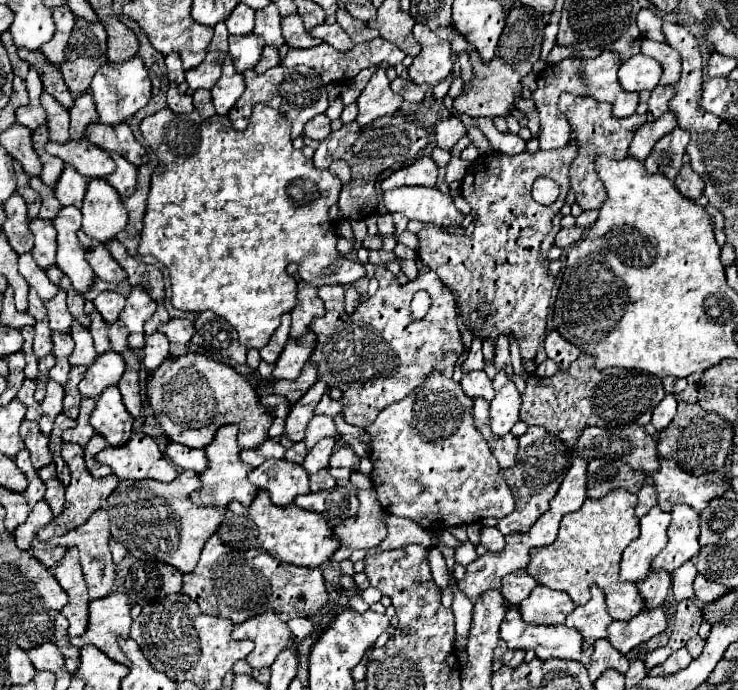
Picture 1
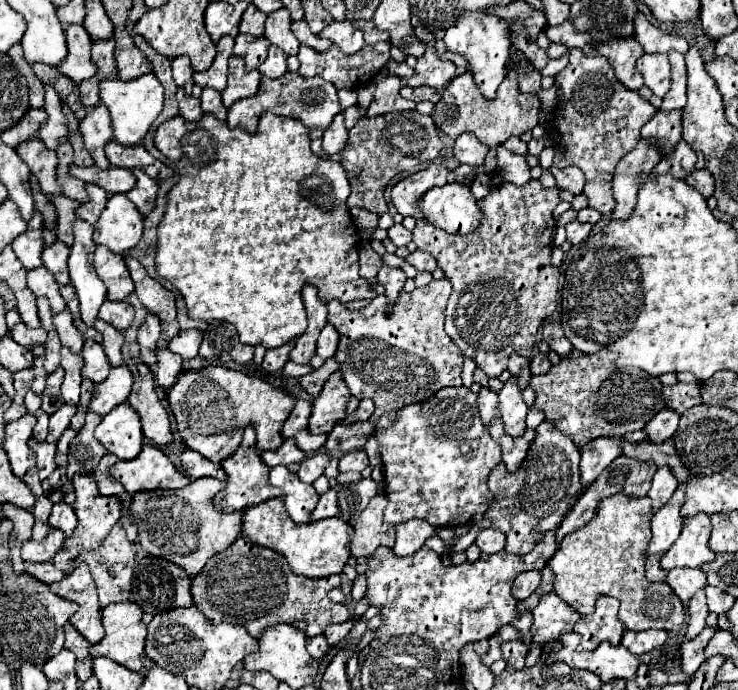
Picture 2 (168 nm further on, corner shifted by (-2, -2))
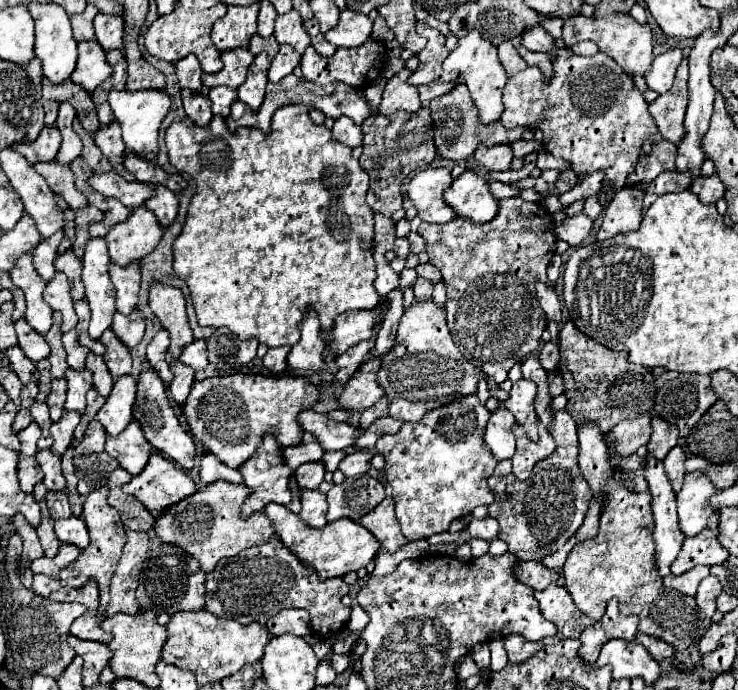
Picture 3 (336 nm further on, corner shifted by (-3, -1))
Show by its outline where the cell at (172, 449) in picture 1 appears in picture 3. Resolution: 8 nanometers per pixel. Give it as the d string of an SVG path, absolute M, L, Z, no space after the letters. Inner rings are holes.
M202 455L200 457L200 477L202 483L214 483L214 481L228 481L228 483L244 483L238 469L230 469L222 461L218 461L214 455Z

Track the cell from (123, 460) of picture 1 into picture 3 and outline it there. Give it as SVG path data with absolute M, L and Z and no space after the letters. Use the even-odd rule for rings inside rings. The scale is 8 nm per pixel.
M154 453L144 471L122 487L126 495L134 495L154 517L160 517L170 505L194 495L198 485L172 461Z

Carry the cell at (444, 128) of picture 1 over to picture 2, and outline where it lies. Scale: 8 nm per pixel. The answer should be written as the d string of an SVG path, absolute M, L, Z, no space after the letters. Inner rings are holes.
M463 132L463 134L455 140L453 154L455 154L455 158L457 158L459 162L463 162L463 164L479 166L479 164L485 160L487 146L483 146L483 144L475 138L475 134Z

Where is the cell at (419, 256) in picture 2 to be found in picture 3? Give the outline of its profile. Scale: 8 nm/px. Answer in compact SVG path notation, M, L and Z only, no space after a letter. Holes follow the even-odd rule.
M426 263L426 265L418 265L416 267L416 273L420 275L420 277L424 277L424 279L428 279L430 283L440 283L442 281L442 277L440 277L440 271L432 265L432 263Z

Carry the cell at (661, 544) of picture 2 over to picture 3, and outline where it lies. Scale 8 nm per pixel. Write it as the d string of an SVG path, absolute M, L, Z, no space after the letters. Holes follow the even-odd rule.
M702 471L686 473L684 485L678 493L680 527L686 537L694 537L708 527L708 519L716 511L716 507L710 505L710 497L716 495L716 491L720 489L714 487Z

